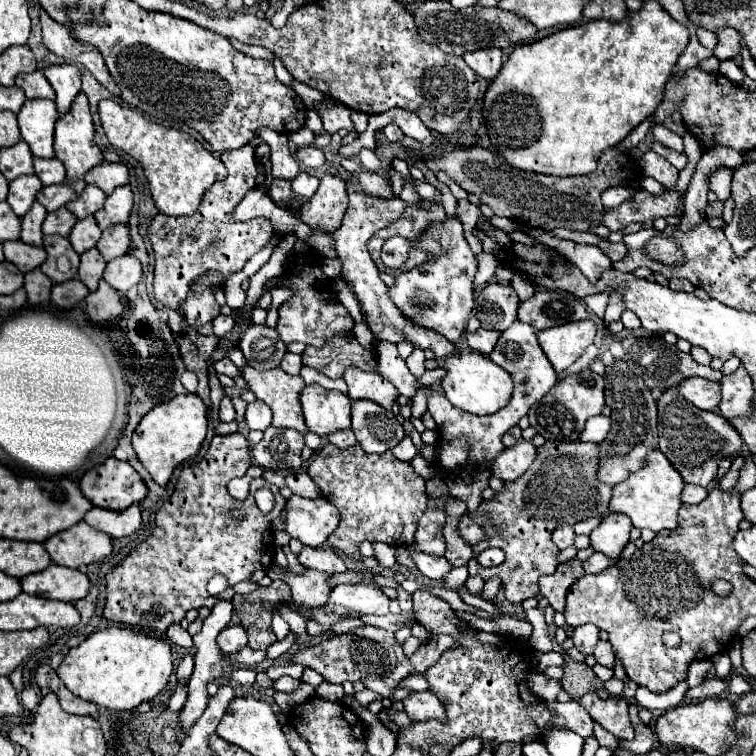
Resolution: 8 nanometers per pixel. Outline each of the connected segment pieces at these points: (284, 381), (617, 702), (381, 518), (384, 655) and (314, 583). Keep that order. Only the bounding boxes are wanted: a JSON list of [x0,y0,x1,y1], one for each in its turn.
[[242,364,308,434],[580,692,634,740],[308,444,426,564],[288,626,452,698],[266,568,330,608]]

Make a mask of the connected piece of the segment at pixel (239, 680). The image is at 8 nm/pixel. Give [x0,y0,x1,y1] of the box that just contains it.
[230,668,256,686]

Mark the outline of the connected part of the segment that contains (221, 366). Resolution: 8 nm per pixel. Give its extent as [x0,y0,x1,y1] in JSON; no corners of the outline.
[214,358,240,378]

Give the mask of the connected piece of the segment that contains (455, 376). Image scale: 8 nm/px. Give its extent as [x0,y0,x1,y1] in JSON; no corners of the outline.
[442,350,512,414]

